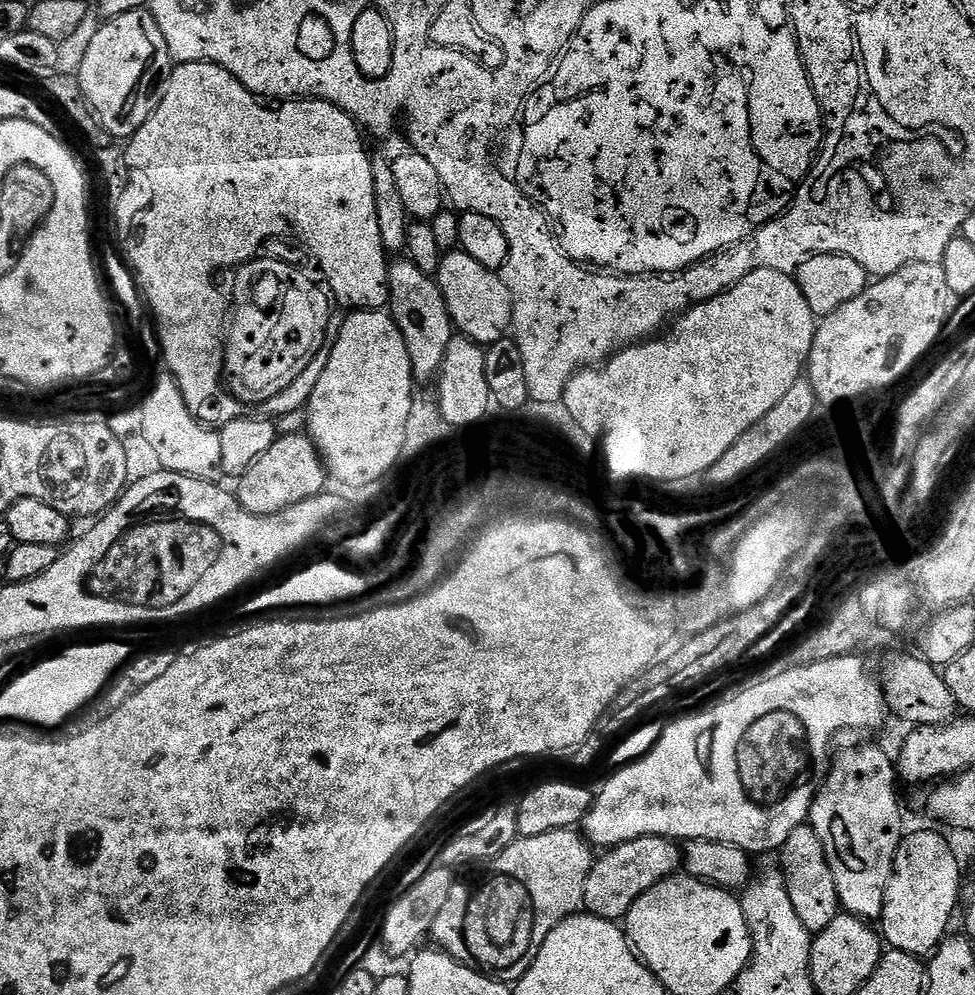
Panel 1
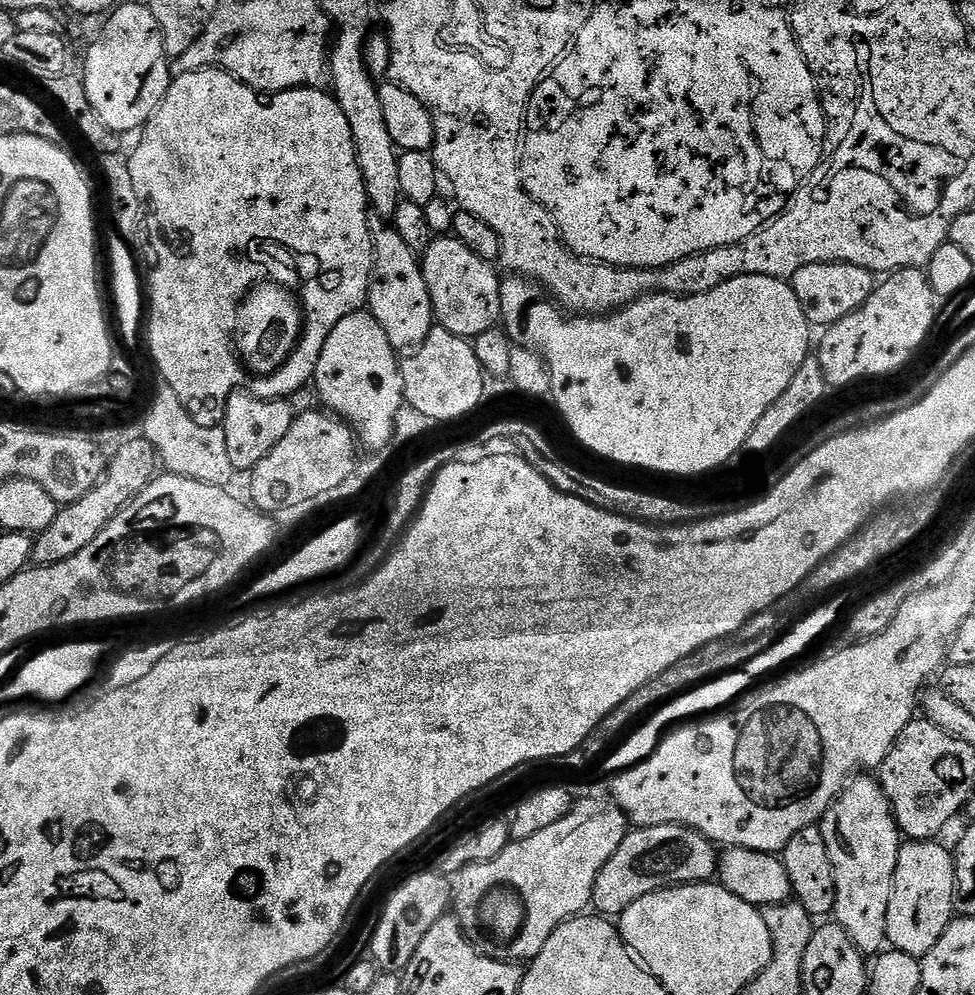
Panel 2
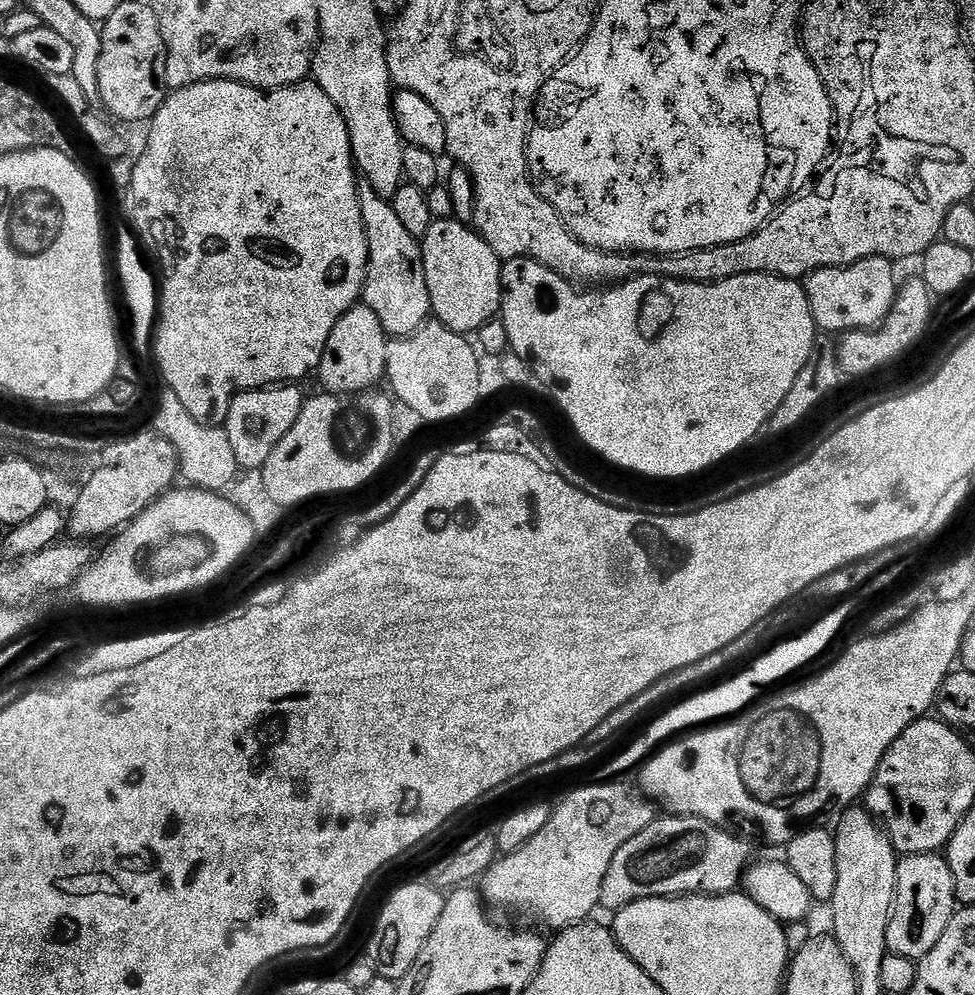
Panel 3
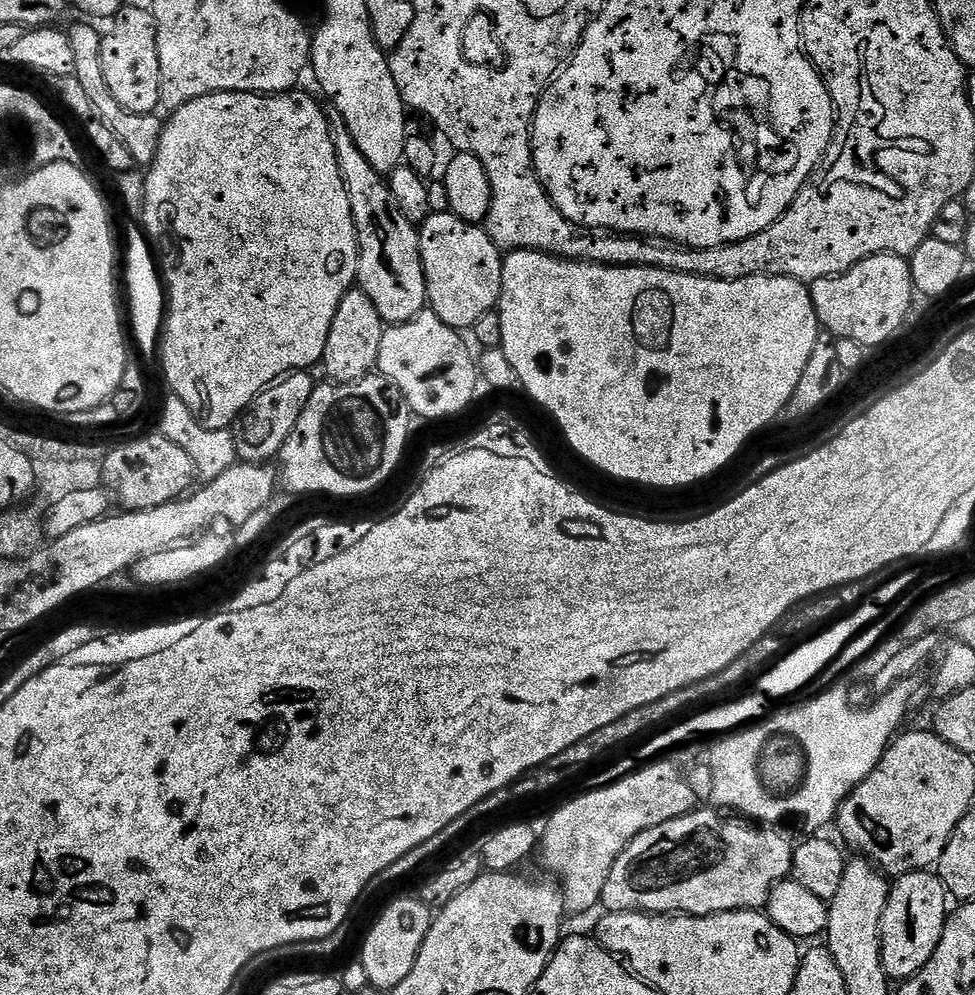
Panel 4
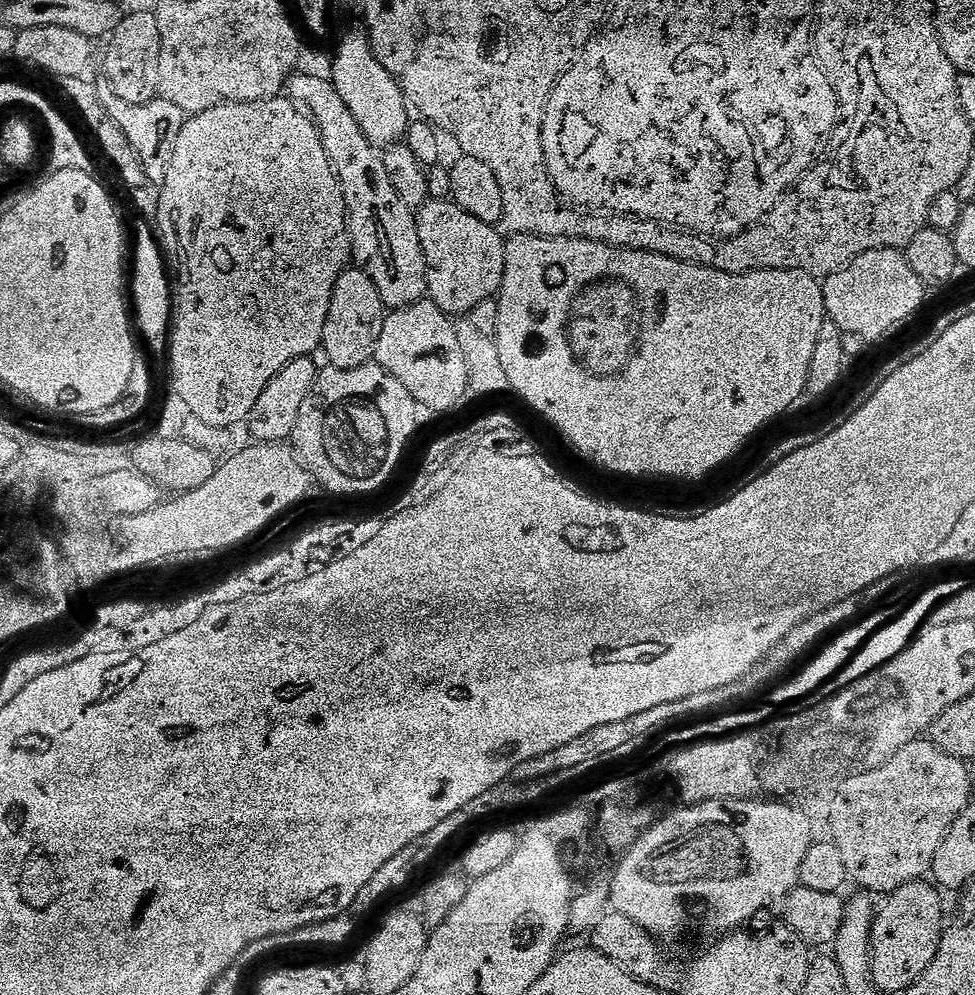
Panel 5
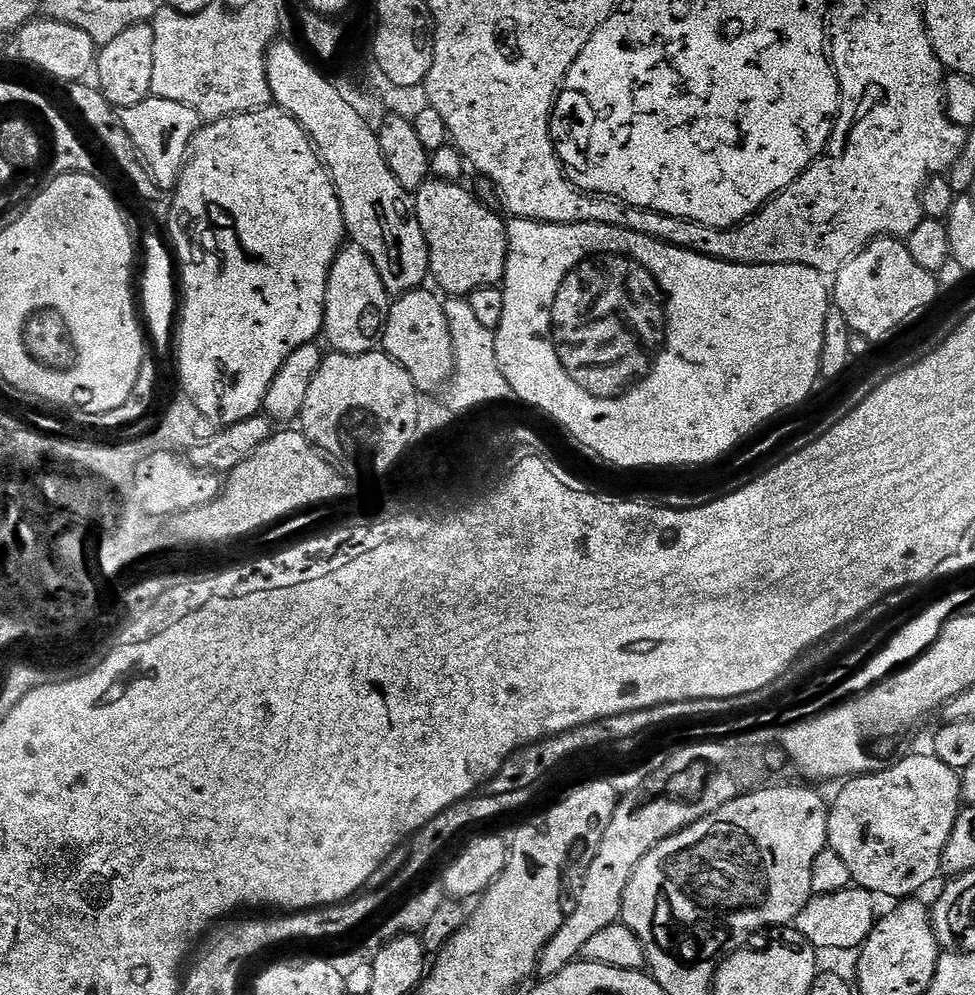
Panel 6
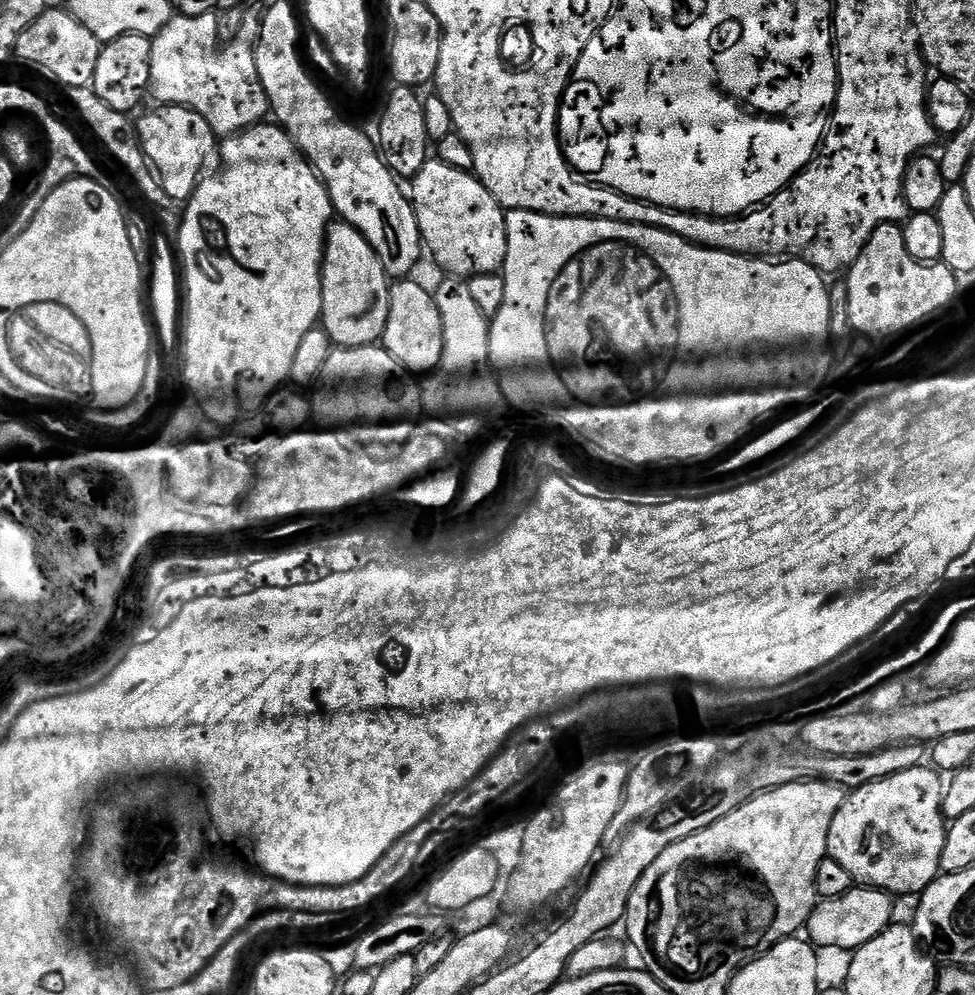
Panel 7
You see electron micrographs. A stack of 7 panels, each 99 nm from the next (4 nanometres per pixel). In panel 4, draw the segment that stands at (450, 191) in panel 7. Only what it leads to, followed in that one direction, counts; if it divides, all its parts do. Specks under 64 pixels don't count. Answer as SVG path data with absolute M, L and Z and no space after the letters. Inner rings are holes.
M452 211L433 212L418 228L423 276L426 278L427 307L446 326L475 329L482 314L499 305L502 290L501 249L496 247L479 223L463 220Z

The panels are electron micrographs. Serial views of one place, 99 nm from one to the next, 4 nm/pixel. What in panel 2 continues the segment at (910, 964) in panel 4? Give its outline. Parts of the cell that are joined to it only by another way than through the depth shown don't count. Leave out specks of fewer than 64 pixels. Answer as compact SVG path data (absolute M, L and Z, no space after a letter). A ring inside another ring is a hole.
M931 839L901 843L886 914L887 943L895 951L917 958L923 958L931 950L954 919L956 858L949 849L947 852L936 843L940 842Z

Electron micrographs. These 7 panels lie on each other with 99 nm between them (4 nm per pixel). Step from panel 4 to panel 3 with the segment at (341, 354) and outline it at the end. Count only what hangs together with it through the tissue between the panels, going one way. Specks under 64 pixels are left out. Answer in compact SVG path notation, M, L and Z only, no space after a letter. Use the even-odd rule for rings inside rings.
M357 306L349 310L334 326L324 347L318 380L328 394L359 394L377 387L388 371L388 346L390 340L374 310Z

